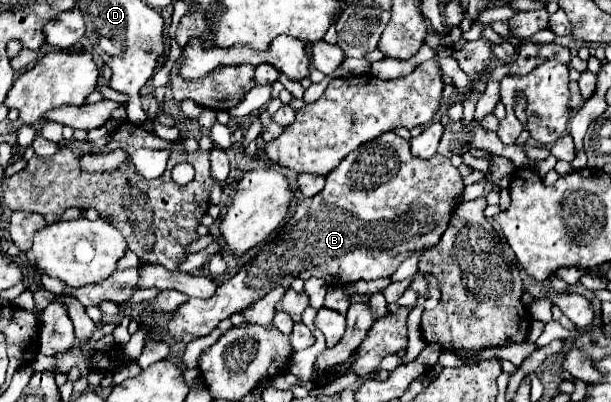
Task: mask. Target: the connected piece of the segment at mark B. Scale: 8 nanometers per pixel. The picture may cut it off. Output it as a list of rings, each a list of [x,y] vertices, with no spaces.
[[[394,132],[380,134],[378,138],[358,146],[342,164],[326,176],[326,186],[312,198],[298,202],[294,216],[268,240],[258,254],[240,268],[236,276],[222,282],[216,294],[208,300],[190,298],[182,304],[170,324],[168,332],[174,342],[190,342],[202,336],[208,336],[224,318],[238,314],[264,298],[276,286],[290,286],[294,278],[308,280],[308,278],[322,278],[328,286],[346,286],[356,280],[378,280],[390,278],[396,268],[410,258],[414,252],[432,248],[440,236],[444,234],[454,208],[462,202],[464,182],[458,168],[452,166],[450,158],[436,154],[430,160],[422,160],[410,154],[410,146],[404,138],[396,136]]]

